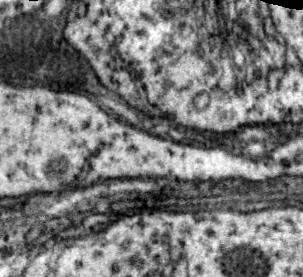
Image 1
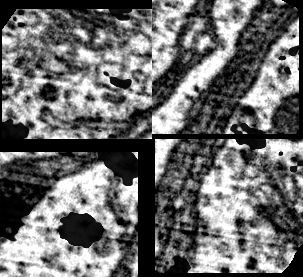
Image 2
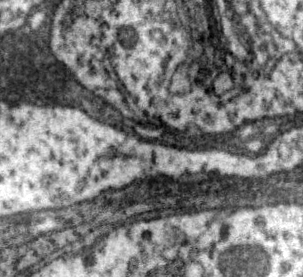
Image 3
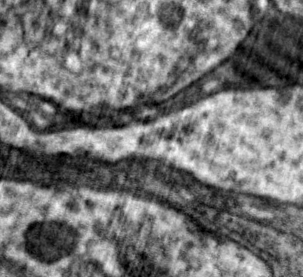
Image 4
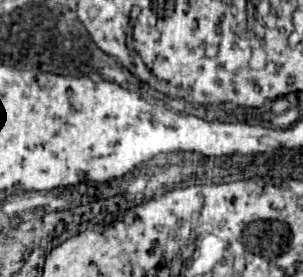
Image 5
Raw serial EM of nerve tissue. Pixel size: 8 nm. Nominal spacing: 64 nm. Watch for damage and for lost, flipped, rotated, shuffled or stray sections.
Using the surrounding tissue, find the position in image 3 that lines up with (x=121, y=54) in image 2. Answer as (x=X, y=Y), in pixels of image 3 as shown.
(x=201, y=75)

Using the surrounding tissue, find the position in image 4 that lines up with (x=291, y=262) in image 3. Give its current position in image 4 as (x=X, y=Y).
(x=1, y=239)

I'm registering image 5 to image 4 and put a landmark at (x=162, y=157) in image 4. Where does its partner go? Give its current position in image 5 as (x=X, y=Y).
(x=162, y=151)

